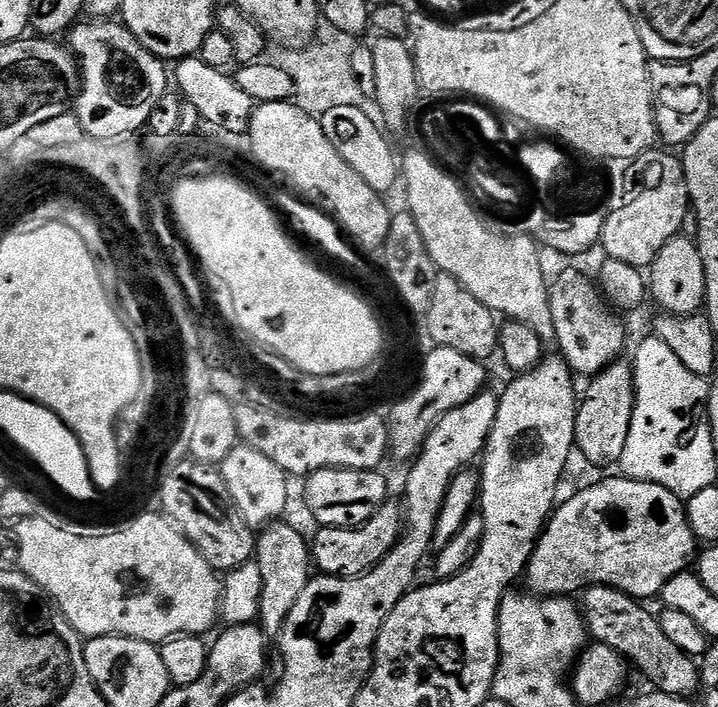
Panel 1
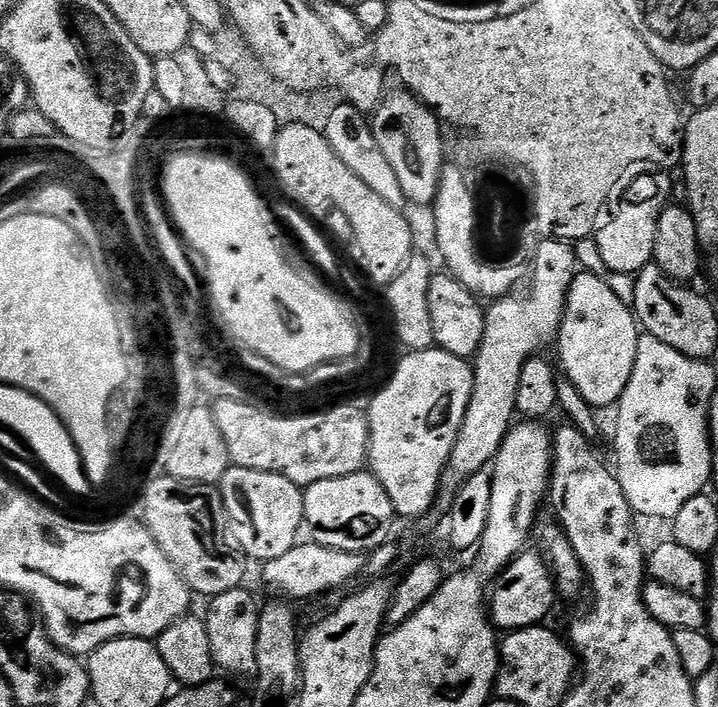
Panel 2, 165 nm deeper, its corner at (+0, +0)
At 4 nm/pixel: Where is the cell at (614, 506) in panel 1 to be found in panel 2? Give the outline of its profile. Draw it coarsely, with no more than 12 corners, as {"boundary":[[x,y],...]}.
{"boundary":[[536,550],[515,556],[490,588],[500,630],[543,625],[558,596]]}

